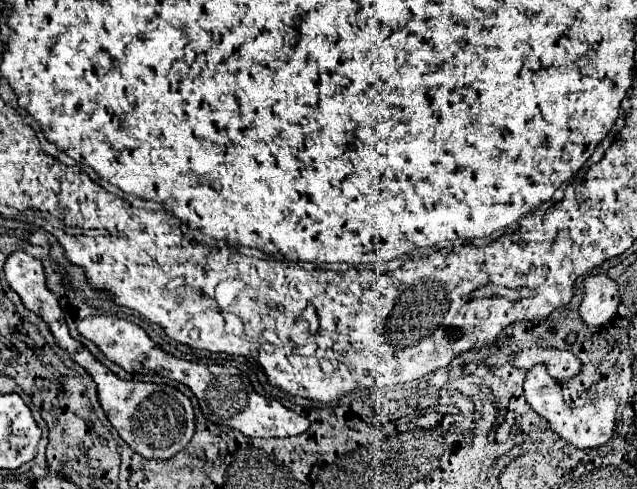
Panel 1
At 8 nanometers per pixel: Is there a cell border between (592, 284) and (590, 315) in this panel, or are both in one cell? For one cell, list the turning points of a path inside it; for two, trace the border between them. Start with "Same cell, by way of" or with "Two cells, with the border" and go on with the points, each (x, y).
Same cell, by way of (594, 300)

